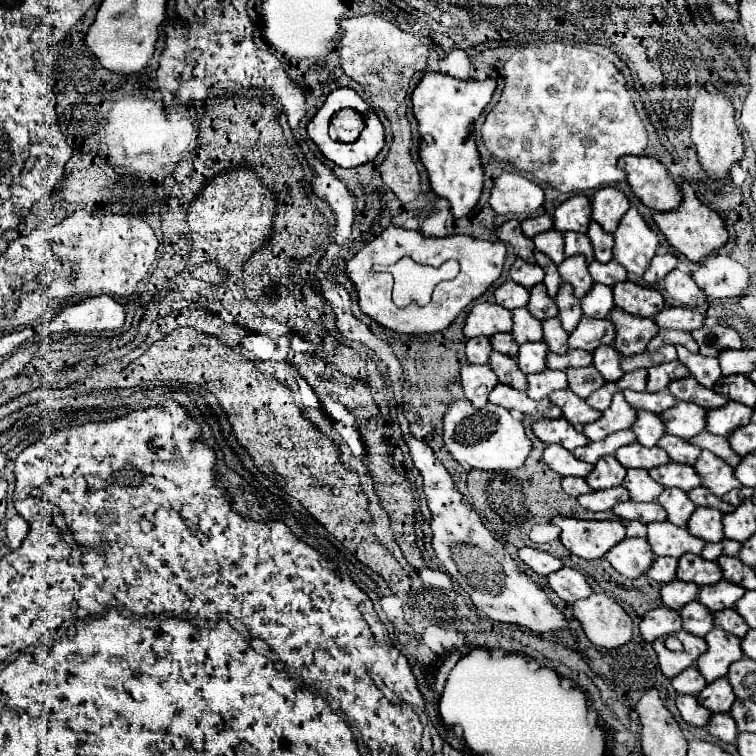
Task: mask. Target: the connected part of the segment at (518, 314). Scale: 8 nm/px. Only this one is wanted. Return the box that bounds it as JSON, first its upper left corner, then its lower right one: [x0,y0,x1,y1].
[511,308,543,344]

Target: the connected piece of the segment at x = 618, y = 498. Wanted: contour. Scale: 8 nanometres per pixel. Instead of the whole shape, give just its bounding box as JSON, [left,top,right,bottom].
[577,486,629,512]

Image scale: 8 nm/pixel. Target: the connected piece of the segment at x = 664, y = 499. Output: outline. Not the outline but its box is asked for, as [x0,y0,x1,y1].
[657,488,695,528]

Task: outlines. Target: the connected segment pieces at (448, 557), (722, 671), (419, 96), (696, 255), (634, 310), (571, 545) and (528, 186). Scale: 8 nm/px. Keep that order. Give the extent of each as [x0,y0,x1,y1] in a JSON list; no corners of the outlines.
[[399,416,569,632],[697,628,743,682],[413,72,497,218],[653,184,729,262],[613,282,665,318],[551,516,625,560],[489,172,545,214]]

